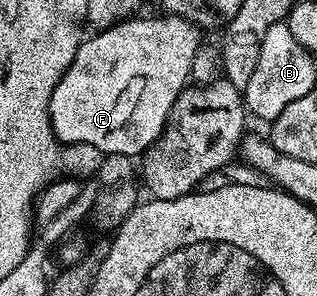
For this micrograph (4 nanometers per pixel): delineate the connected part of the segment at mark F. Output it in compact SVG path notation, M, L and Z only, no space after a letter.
M133 16L109 30L85 37L70 68L58 80L51 96L51 126L62 144L90 144L102 154L143 155L160 138L178 96L189 85L194 56L202 49L201 31L184 18Z

